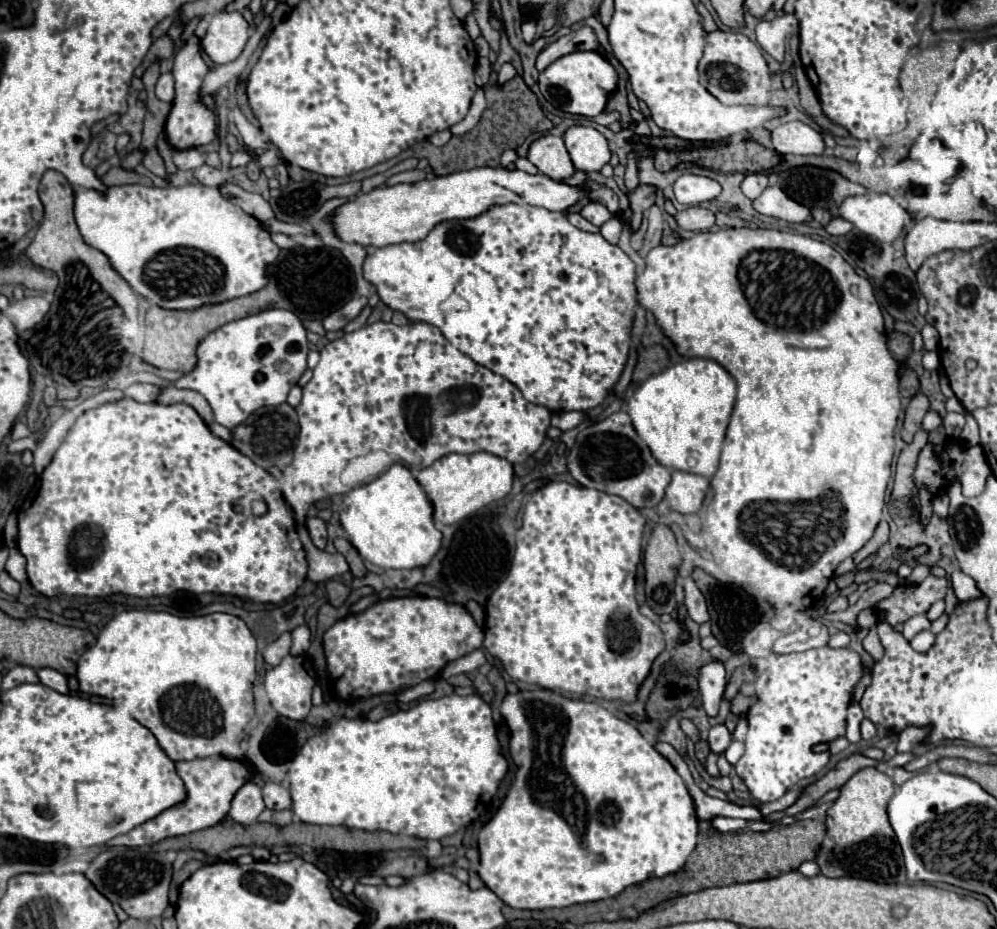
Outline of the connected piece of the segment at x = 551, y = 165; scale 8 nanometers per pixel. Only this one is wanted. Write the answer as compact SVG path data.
M553 134L537 138L531 144L527 158L539 168L541 174L549 176L551 180L567 180L575 172L563 138Z

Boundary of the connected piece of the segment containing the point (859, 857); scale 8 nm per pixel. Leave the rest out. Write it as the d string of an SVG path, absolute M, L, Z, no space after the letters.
M861 768L839 788L839 798L829 806L827 834L817 850L817 866L827 878L853 876L879 884L905 884L905 864L901 846L887 820L887 802L895 794L893 780L877 768Z

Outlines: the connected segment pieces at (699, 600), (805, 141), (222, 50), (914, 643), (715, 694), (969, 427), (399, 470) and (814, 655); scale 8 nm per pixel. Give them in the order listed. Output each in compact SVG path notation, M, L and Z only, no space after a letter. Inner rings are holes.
M685 578L683 588L685 588L685 606L687 606L687 612L689 612L689 618L695 620L697 624L709 622L709 612L707 612L705 598L699 592L699 588L695 586L695 582L691 578Z
M787 122L771 132L773 148L781 154L823 154L823 136L803 122Z
M219 12L211 18L207 34L201 40L203 52L215 64L227 64L235 60L249 40L249 24L241 12Z
M923 630L923 632L919 632L909 644L911 644L911 648L913 648L915 652L927 652L927 650L931 648L933 640L935 640L935 636L933 636L929 630Z
M709 662L699 668L699 692L703 698L703 708L707 716L715 716L719 710L721 694L725 690L725 666L723 662Z
M969 412L965 414L965 418L967 418L967 424L965 424L963 432L961 432L961 440L963 440L967 446L973 446L973 444L977 444L977 442L979 442L977 422L975 422L975 418L973 418Z
M393 464L383 476L343 496L341 526L357 552L375 566L417 568L425 566L441 544L441 532L433 526L431 512L431 502L411 470L403 464Z
M815 648L799 654L777 656L771 664L771 678L759 700L747 710L749 730L745 754L735 764L751 796L759 802L781 798L789 786L815 776L829 762L829 752L815 754L811 746L831 742L845 734L847 704L853 686L861 676L859 654L851 648Z

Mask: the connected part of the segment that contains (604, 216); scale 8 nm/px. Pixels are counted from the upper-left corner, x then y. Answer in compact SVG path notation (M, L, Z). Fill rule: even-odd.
M591 202L591 204L587 204L587 206L581 210L581 216L583 216L585 220L589 220L591 224L601 226L601 224L605 224L605 222L611 218L611 212L609 212L603 204Z

